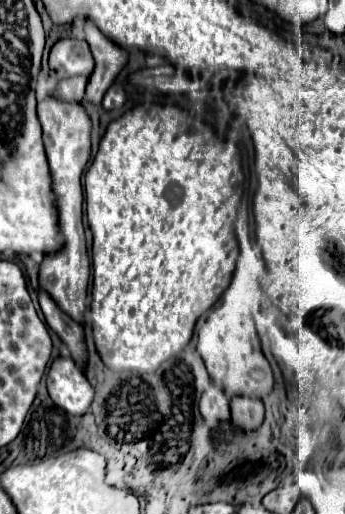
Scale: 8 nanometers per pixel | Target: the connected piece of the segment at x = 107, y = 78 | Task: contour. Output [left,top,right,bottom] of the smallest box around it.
[85,22,127,106]

